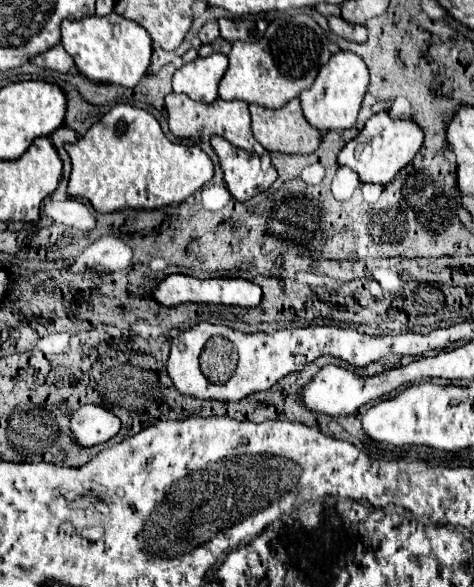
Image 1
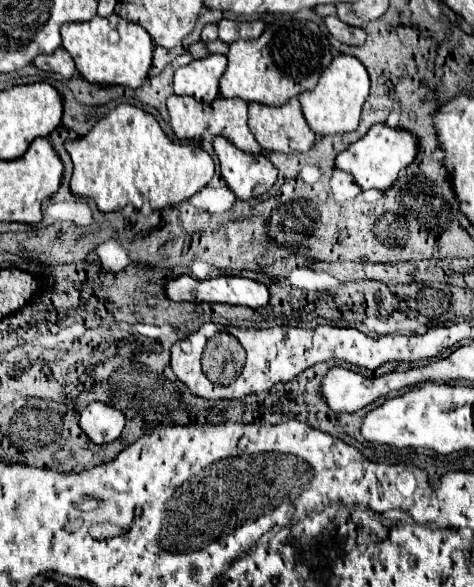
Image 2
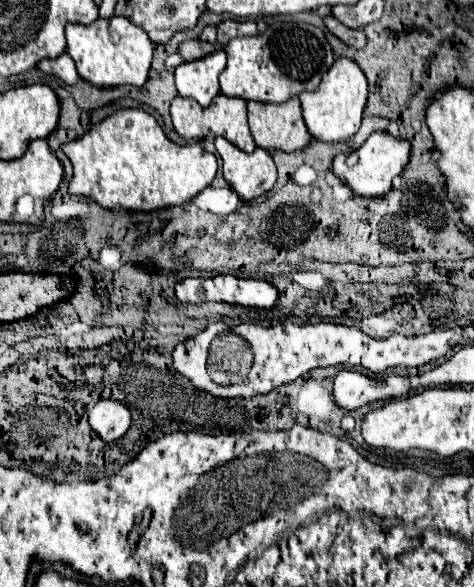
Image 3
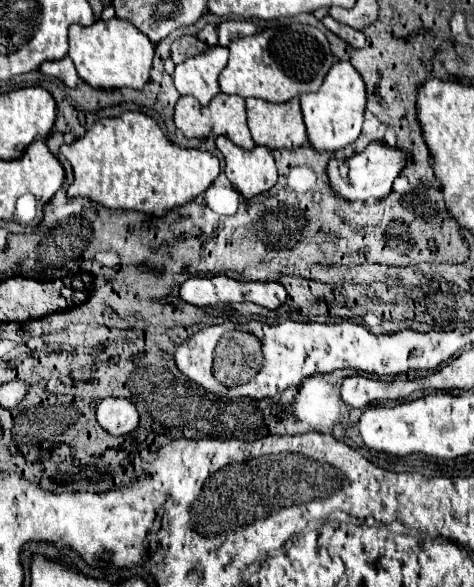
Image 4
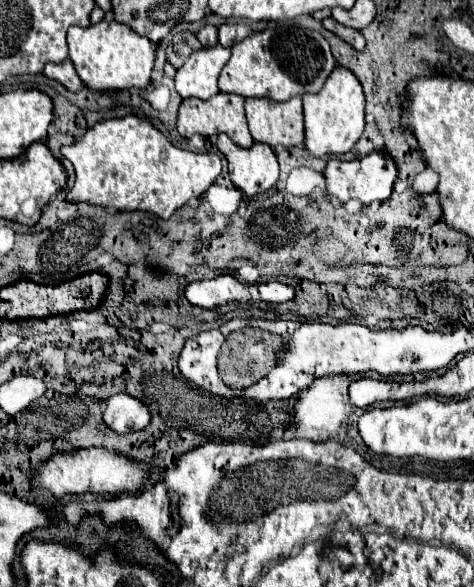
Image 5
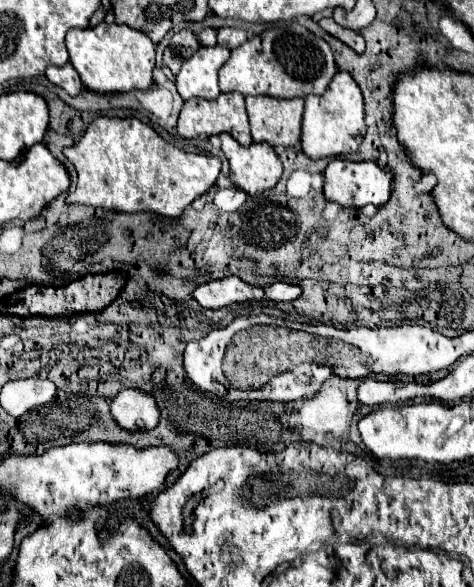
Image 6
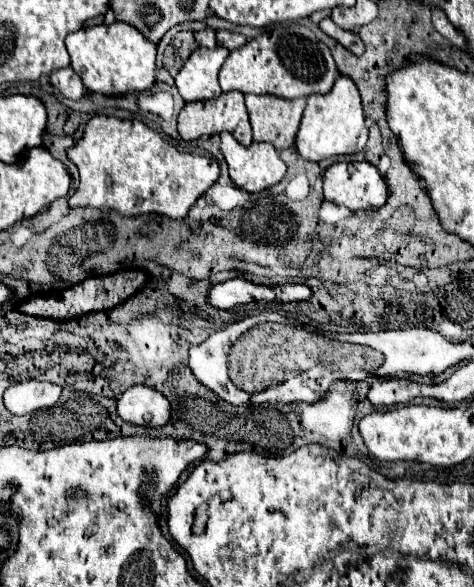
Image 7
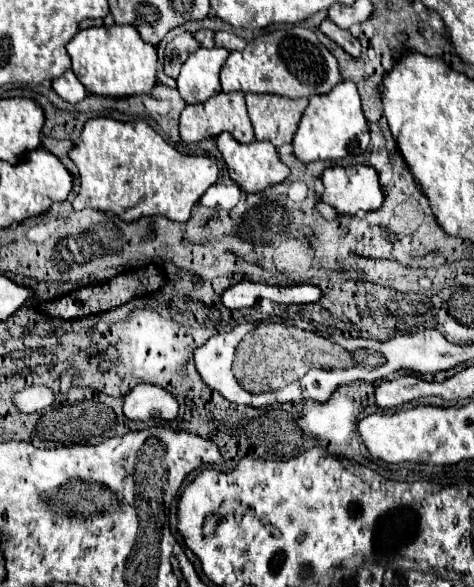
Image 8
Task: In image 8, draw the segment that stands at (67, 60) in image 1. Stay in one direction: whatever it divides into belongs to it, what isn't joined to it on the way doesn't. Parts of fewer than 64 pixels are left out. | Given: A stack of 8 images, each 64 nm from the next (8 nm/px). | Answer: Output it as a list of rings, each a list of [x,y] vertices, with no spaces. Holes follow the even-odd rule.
[[[68,70],[68,72],[64,72],[64,76],[56,78],[56,80],[52,82],[52,88],[56,90],[56,94],[58,94],[62,100],[66,100],[66,102],[70,102],[70,104],[76,104],[76,102],[80,102],[80,100],[86,96],[84,84],[76,78],[76,74],[74,74],[72,70]]]

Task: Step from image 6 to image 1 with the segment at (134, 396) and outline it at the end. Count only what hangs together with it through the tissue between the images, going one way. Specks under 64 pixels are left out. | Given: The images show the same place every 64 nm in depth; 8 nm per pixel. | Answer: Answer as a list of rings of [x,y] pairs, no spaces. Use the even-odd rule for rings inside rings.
[[[86,404],[76,410],[70,422],[72,436],[80,446],[104,444],[120,432],[120,426],[122,422],[118,416],[96,404]]]

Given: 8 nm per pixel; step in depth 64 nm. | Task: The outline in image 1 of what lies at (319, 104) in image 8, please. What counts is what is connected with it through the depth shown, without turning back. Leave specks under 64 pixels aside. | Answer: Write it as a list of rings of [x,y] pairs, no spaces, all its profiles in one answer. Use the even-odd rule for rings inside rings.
[[[340,50],[338,54],[334,54],[330,58],[330,62],[326,66],[320,68],[314,86],[300,94],[300,102],[302,102],[306,120],[320,132],[352,128],[356,124],[364,94],[368,92],[368,84],[370,84],[370,74],[368,74],[364,60],[354,52]]]

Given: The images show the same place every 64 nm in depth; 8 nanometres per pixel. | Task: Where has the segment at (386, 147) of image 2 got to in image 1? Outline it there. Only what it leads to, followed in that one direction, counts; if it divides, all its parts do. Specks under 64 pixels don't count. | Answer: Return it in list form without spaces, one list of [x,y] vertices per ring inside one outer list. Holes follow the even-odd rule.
[[[380,112],[372,116],[366,122],[364,130],[342,148],[342,152],[338,154],[338,164],[352,168],[362,184],[386,186],[418,154],[422,140],[424,134],[412,120],[392,120],[388,112]]]

